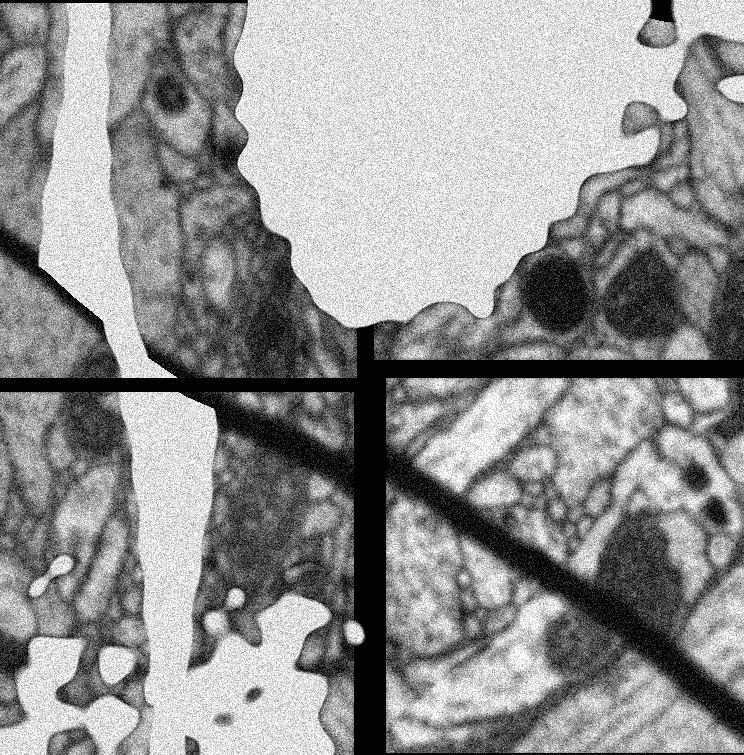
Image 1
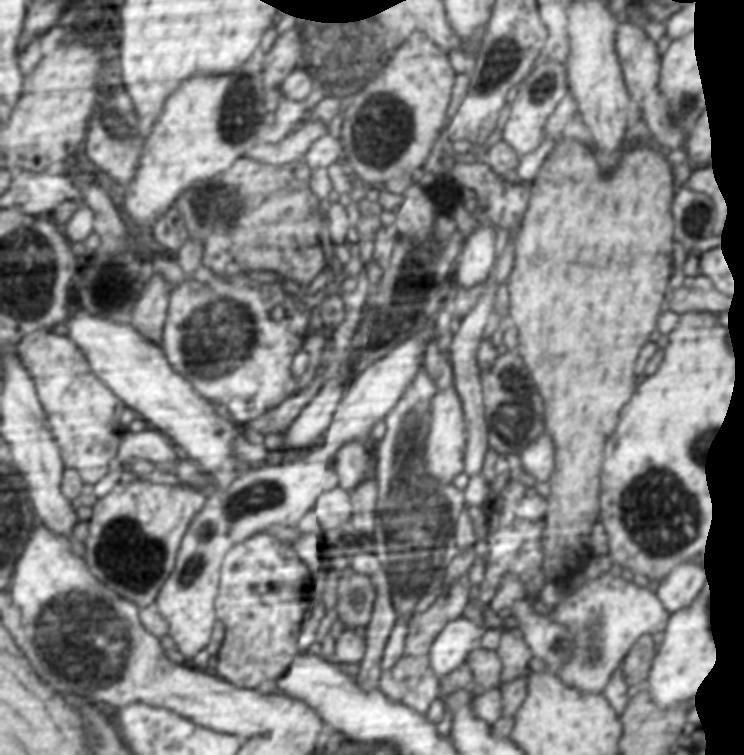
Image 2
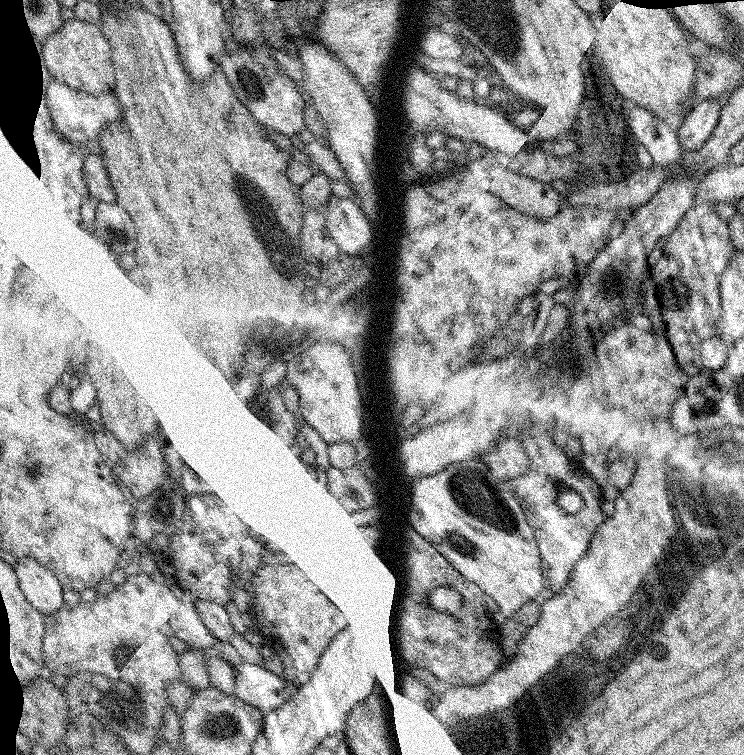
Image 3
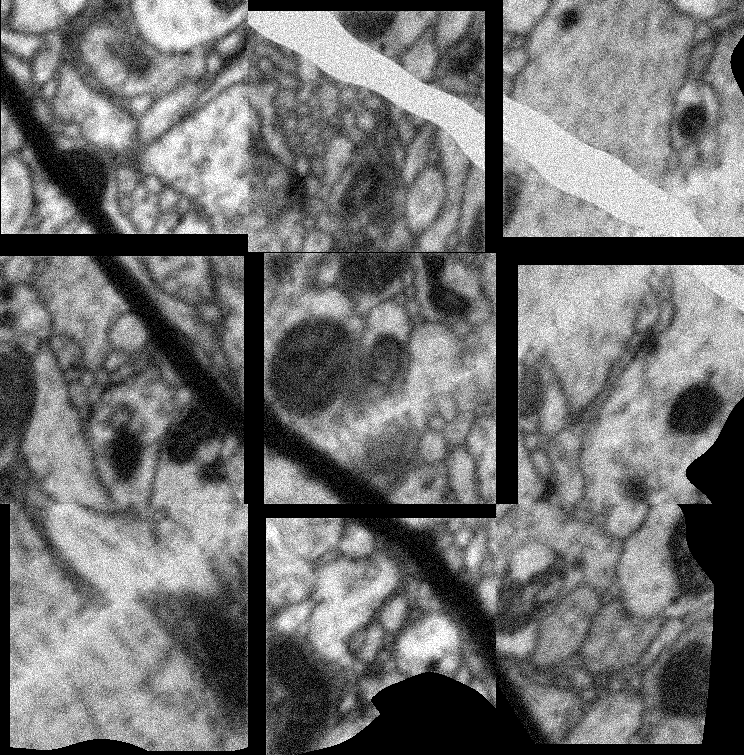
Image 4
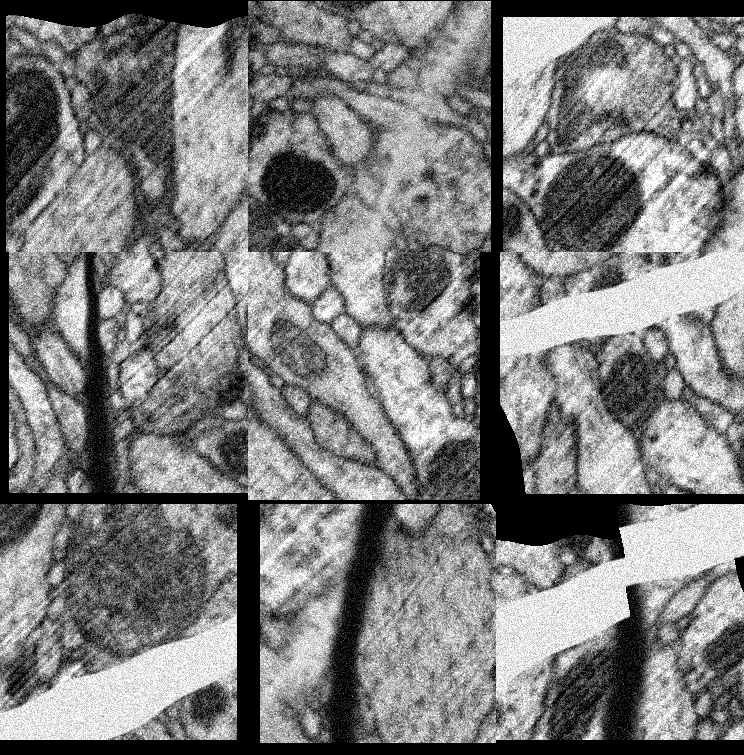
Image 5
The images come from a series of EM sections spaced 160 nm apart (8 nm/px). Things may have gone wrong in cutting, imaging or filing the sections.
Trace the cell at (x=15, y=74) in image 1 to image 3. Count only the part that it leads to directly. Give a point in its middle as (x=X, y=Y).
(x=76, y=115)

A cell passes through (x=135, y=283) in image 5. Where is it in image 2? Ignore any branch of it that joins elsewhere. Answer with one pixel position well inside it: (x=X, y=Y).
(x=538, y=460)

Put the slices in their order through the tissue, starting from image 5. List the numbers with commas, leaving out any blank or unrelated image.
5, 2, 1, 4, 3

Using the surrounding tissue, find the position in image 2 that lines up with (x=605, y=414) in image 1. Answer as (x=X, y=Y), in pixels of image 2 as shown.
(x=71, y=385)

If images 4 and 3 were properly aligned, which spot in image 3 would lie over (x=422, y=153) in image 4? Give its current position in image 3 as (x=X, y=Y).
(x=354, y=203)

